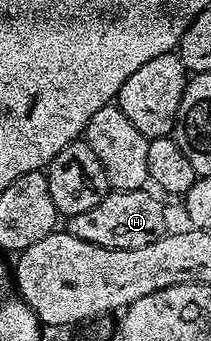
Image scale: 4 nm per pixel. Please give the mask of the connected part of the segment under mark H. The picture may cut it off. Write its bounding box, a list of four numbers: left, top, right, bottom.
[67,188,166,250]

